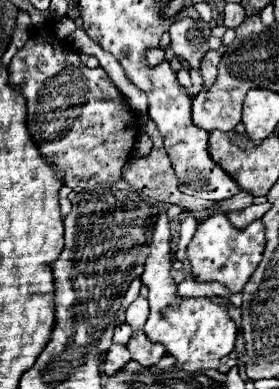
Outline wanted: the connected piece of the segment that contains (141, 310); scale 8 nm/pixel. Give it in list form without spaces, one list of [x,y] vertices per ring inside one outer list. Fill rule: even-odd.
[[[138,296],[130,308],[126,310],[126,322],[134,328],[134,330],[142,330],[144,322],[148,318],[148,300],[144,296]]]

